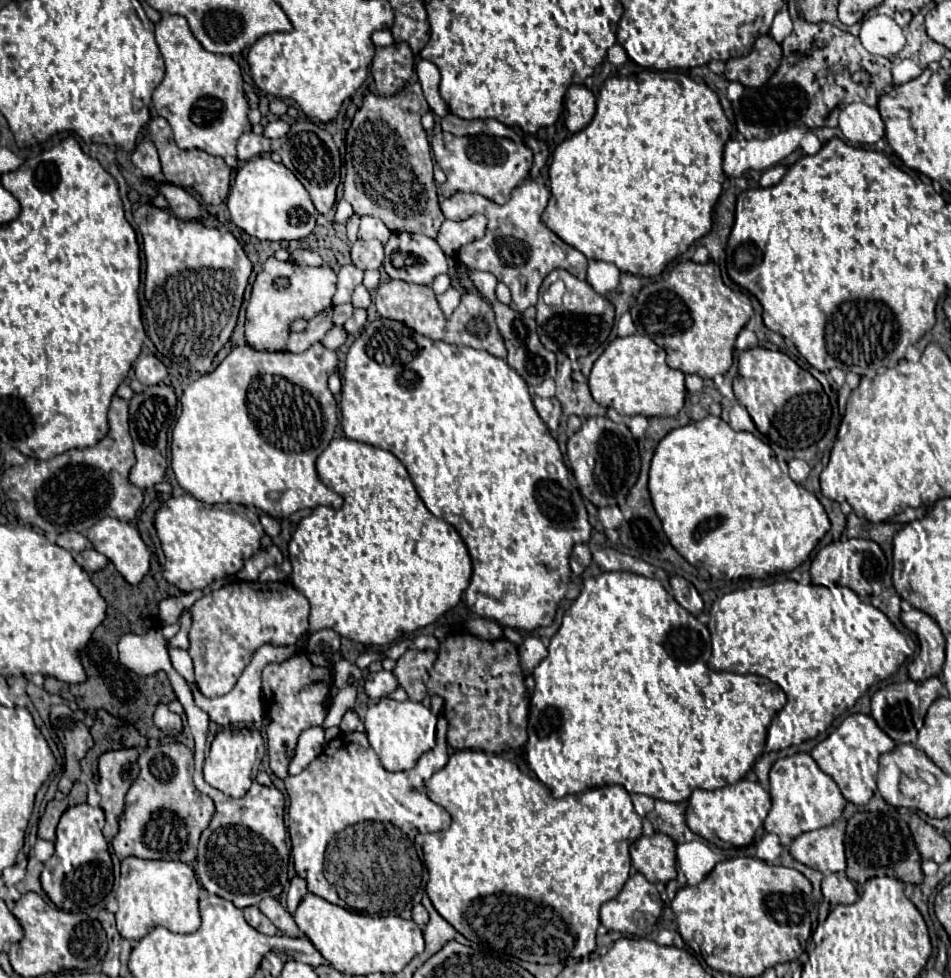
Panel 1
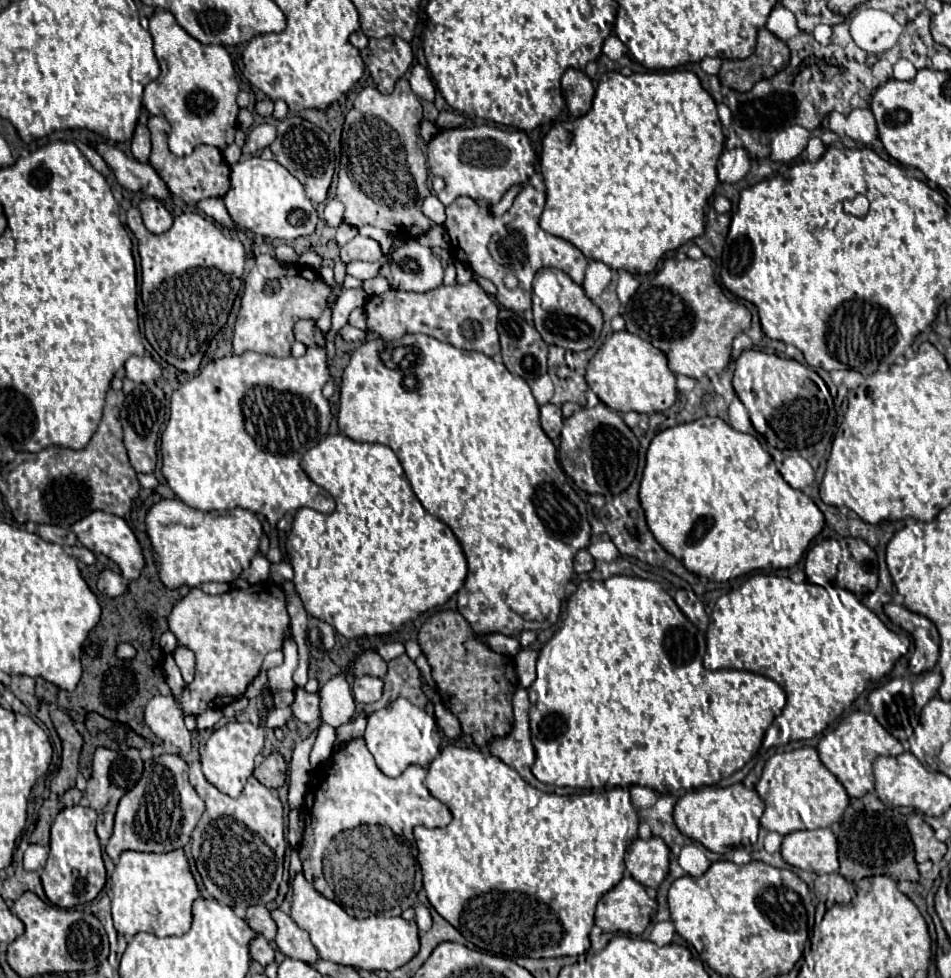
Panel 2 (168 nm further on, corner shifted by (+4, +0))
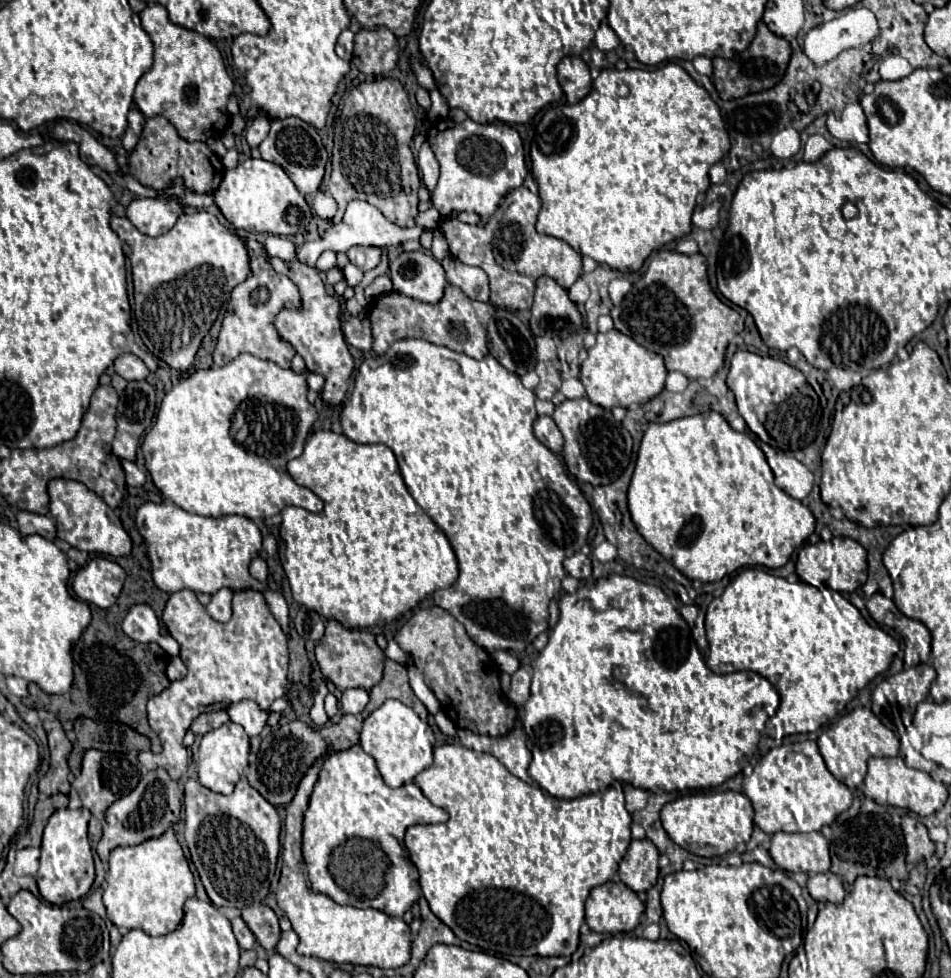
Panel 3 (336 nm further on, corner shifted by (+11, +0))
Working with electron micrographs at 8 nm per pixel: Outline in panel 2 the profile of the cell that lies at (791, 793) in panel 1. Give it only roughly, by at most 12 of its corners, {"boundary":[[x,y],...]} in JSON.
{"boundary":[[814,747],[772,755],[760,825],[788,835],[840,821],[850,797]]}

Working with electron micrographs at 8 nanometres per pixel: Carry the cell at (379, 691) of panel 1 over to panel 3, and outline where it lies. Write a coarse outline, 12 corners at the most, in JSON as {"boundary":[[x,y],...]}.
{"boundary":[[361,687],[345,689],[341,709],[361,713],[369,703],[369,691]]}

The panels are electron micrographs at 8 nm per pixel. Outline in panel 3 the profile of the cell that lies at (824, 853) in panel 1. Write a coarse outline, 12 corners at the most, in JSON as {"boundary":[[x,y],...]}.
{"boundary":[[775,833],[769,853],[785,871],[831,867],[821,833]]}

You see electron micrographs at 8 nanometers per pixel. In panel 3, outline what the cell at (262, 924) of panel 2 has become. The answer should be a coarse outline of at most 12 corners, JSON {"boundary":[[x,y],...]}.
{"boundary":[[271,907],[243,909],[243,921],[265,949],[279,941],[279,921]]}

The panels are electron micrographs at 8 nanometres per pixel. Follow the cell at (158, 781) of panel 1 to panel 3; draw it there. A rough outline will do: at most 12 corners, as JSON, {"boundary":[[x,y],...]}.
{"boundary":[[163,769],[107,809],[97,855],[157,839],[181,819]]}

